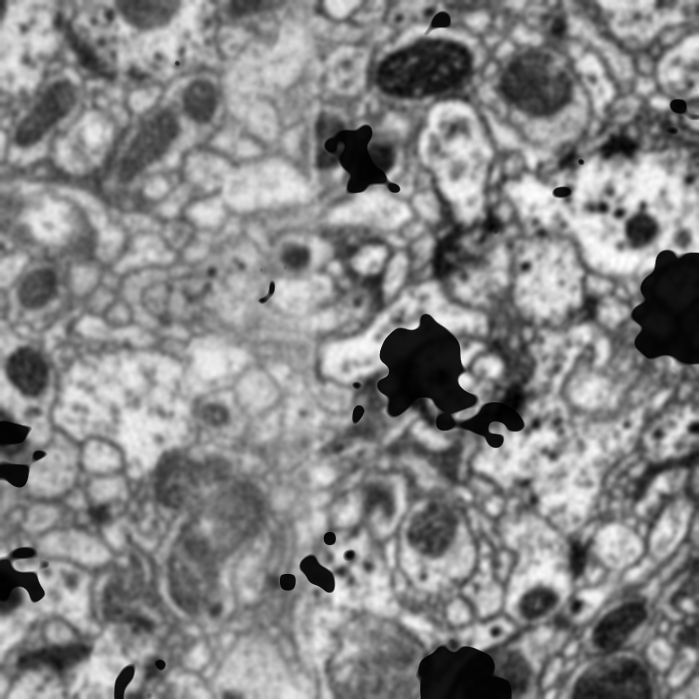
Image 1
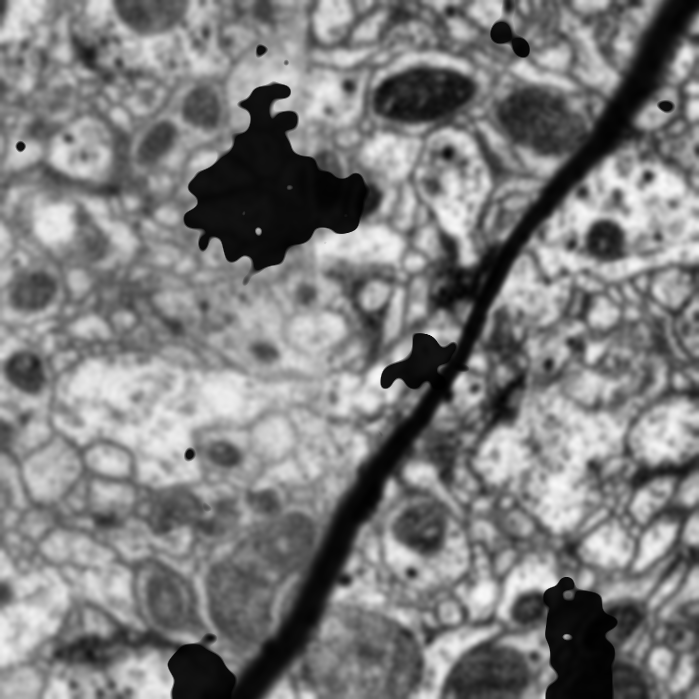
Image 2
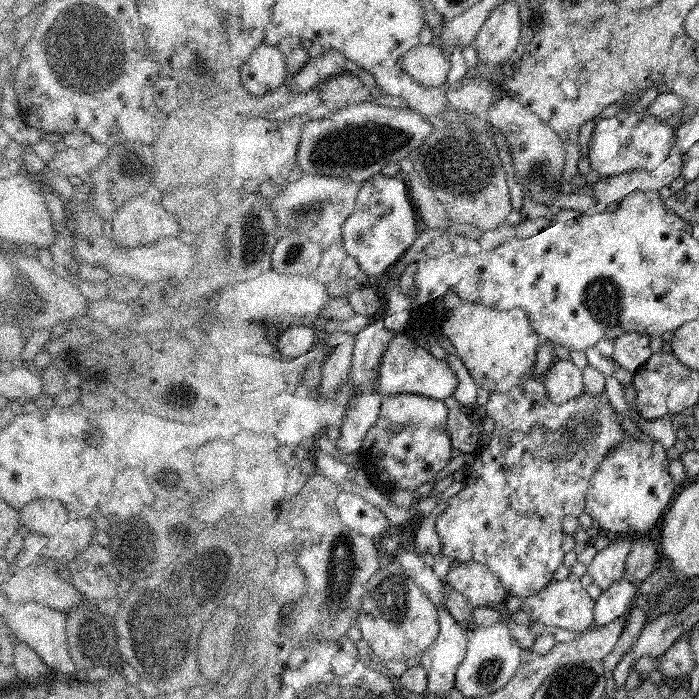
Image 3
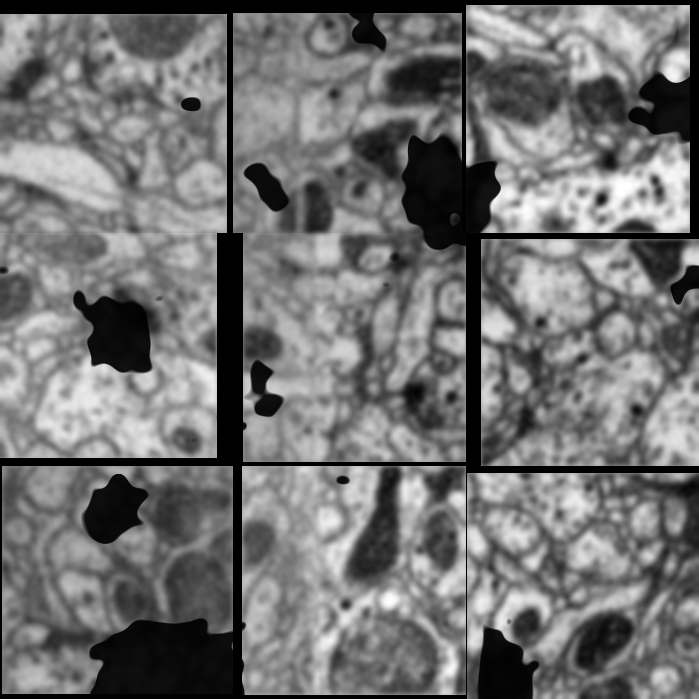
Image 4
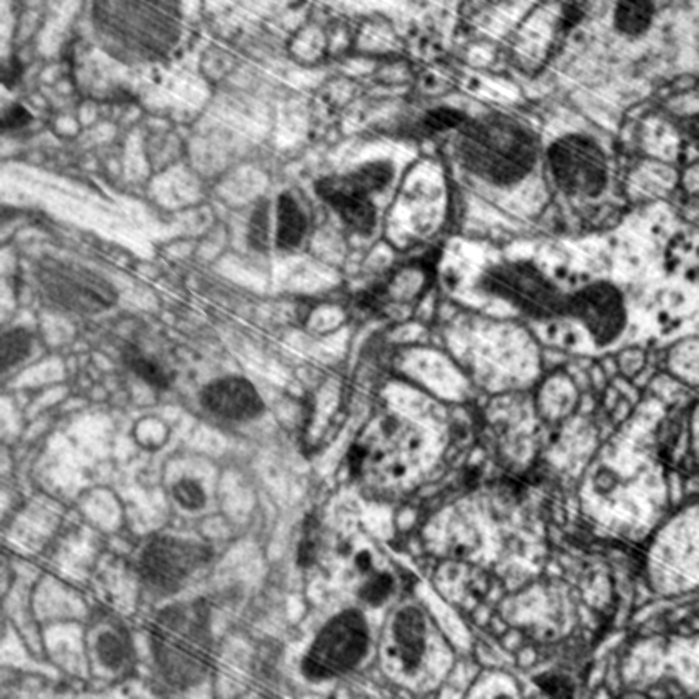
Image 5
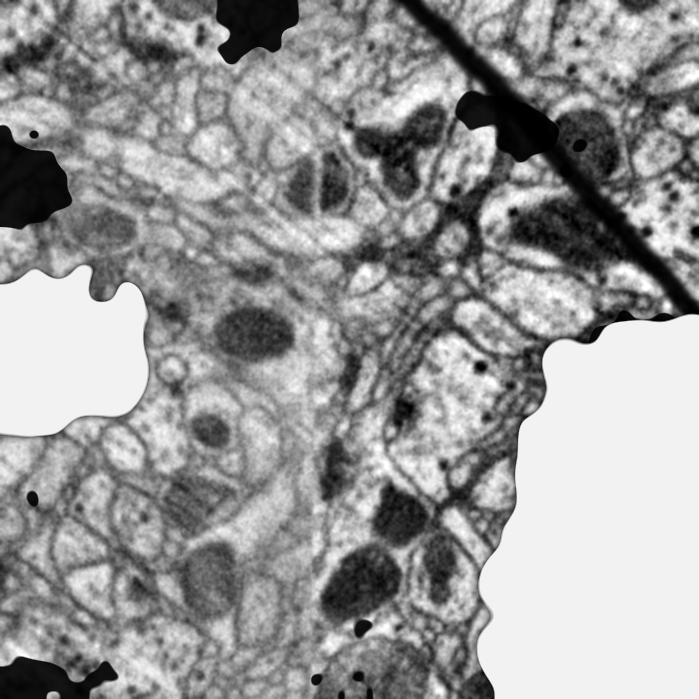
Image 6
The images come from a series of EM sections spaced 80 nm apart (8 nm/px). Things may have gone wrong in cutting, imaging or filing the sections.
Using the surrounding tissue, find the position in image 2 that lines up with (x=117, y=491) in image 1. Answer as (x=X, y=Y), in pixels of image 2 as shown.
(x=123, y=494)

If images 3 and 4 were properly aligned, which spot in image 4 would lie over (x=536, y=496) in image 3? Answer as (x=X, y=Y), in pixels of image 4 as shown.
(x=590, y=441)

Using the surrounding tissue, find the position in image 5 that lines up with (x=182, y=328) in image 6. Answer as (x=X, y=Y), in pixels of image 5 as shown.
(x=163, y=393)

